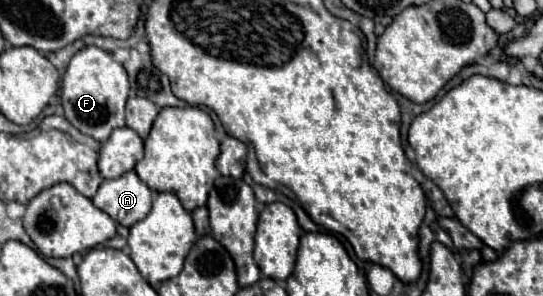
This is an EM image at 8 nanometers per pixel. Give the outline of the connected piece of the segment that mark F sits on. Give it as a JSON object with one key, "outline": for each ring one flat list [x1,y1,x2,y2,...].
{"outline":[[98,47,80,49,68,63,62,79,62,107,66,119,84,135,96,141,106,141,116,127,124,127,124,105,128,99,126,69,112,59,112,55]]}

